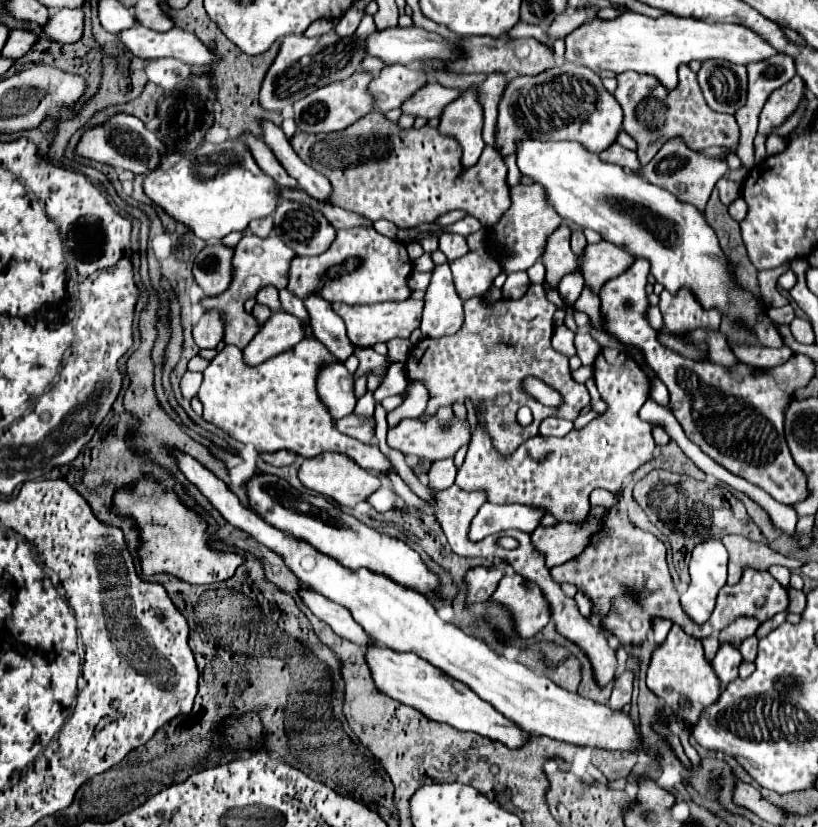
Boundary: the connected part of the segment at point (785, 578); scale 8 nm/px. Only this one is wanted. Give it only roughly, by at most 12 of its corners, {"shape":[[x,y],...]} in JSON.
{"shape":[[771,565],[769,573],[783,585],[789,587],[791,571],[781,565]]}

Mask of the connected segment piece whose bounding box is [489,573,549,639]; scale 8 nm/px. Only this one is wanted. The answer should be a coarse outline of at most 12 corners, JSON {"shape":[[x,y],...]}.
{"shape":[[505,575],[489,601],[531,639],[549,623],[539,587]]}

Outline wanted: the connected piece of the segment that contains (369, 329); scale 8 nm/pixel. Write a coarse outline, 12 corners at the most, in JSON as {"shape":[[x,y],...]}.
{"shape":[[423,301],[331,303],[355,347],[409,337]]}

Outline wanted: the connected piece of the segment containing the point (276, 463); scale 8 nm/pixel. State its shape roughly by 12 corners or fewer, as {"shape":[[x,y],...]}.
{"shape":[[291,451],[259,455],[273,467],[293,465],[299,455]]}

